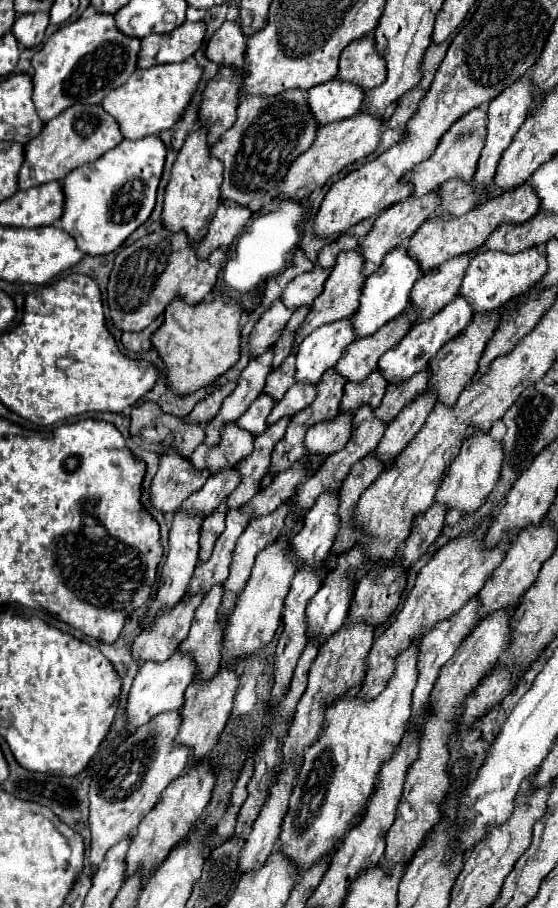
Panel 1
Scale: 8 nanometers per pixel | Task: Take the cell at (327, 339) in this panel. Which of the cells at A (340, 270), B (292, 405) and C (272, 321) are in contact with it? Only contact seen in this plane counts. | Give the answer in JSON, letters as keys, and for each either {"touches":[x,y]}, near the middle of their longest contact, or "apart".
{"A":{"touches":[315,329]},"B":{"touches":[305,384]},"C":"apart"}

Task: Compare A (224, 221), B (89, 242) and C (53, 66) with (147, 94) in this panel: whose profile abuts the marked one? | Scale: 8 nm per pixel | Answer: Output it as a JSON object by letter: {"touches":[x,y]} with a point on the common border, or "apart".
{"A":"apart","B":{"touches":[140,137]},"C":{"touches":[119,85]}}

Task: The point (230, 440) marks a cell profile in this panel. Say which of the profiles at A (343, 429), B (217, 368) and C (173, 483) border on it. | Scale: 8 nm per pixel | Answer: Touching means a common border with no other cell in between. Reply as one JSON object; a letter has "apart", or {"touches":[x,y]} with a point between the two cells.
{"A":"apart","B":"apart","C":{"touches":[198,469]}}

